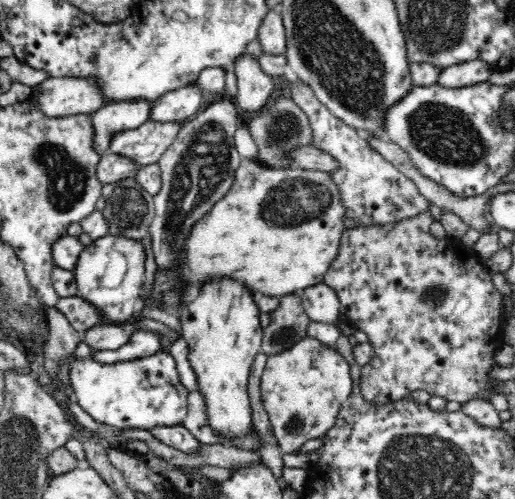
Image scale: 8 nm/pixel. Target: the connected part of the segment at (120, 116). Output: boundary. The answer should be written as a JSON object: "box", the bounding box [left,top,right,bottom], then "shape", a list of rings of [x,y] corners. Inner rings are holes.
{"box":[90,100,151,156],"shape":[[[140,100],[140,102],[114,102],[90,114],[94,127],[92,149],[100,156],[105,155],[109,152],[112,136],[138,128],[148,121],[150,112],[151,104]]]}

